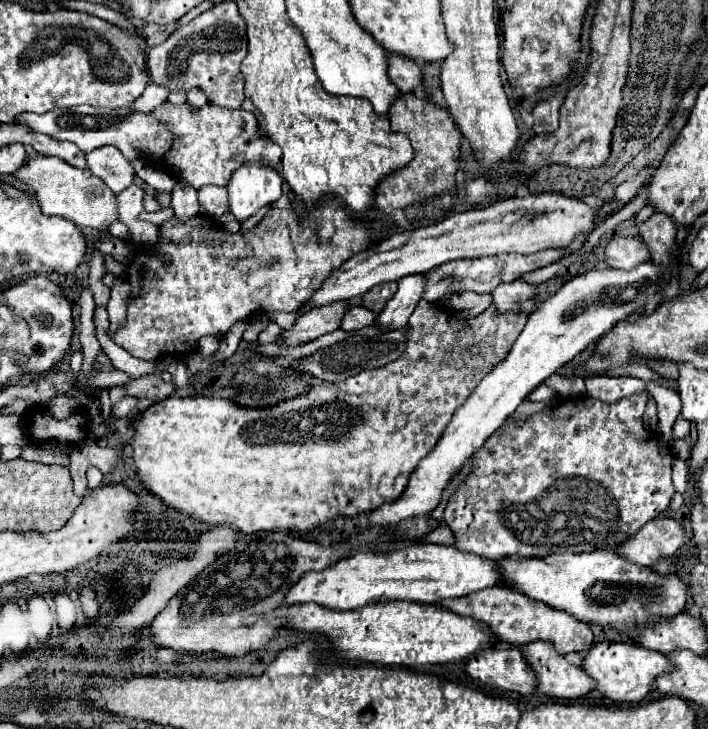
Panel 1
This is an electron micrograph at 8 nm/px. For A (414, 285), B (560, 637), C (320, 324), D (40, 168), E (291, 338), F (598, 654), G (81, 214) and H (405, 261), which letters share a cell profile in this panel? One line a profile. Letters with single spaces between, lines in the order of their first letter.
A
B
C E
D G
F
H

